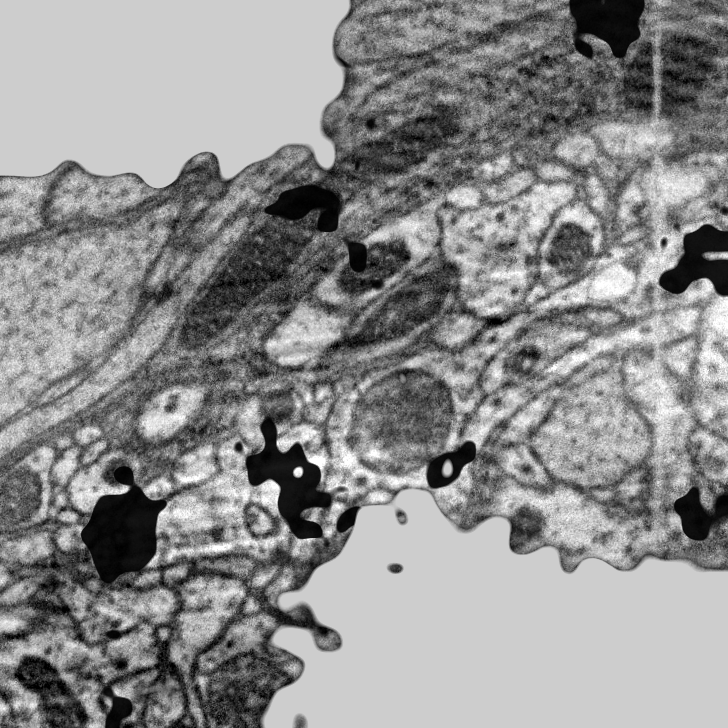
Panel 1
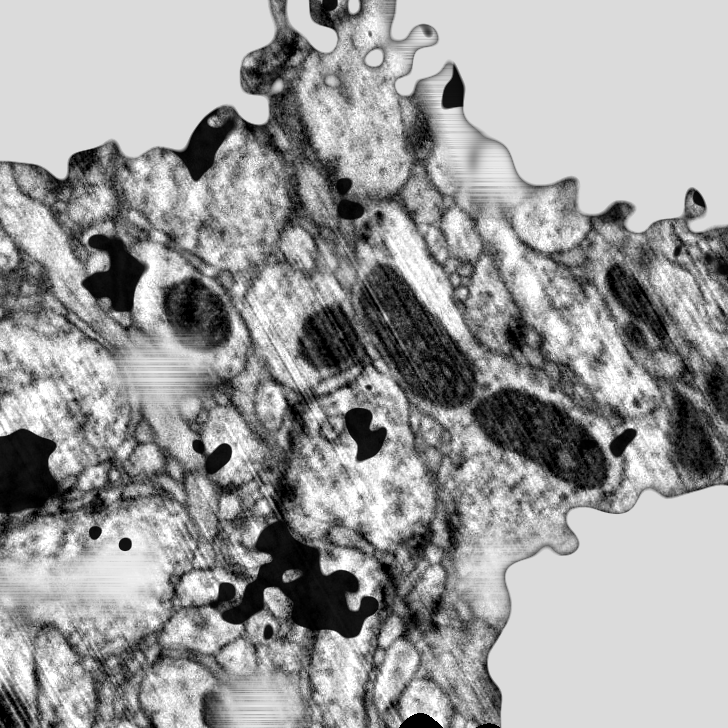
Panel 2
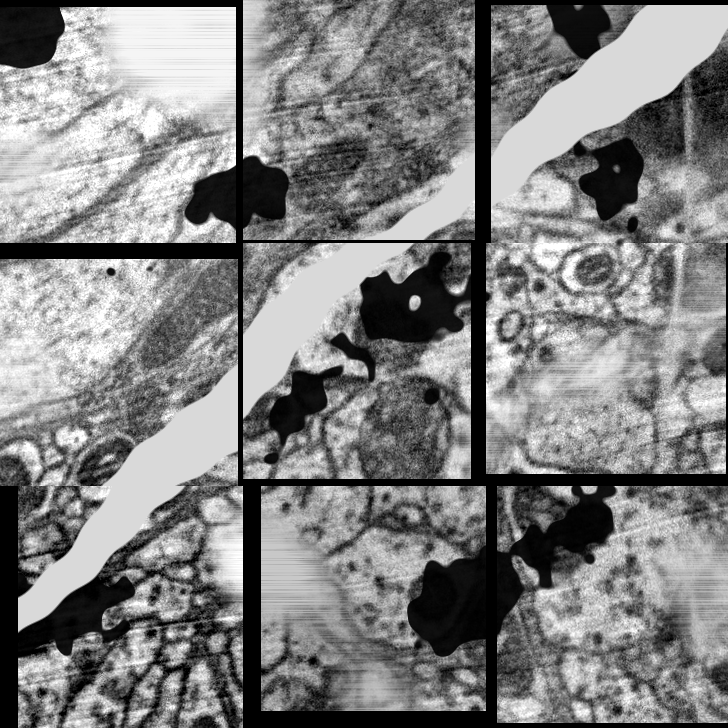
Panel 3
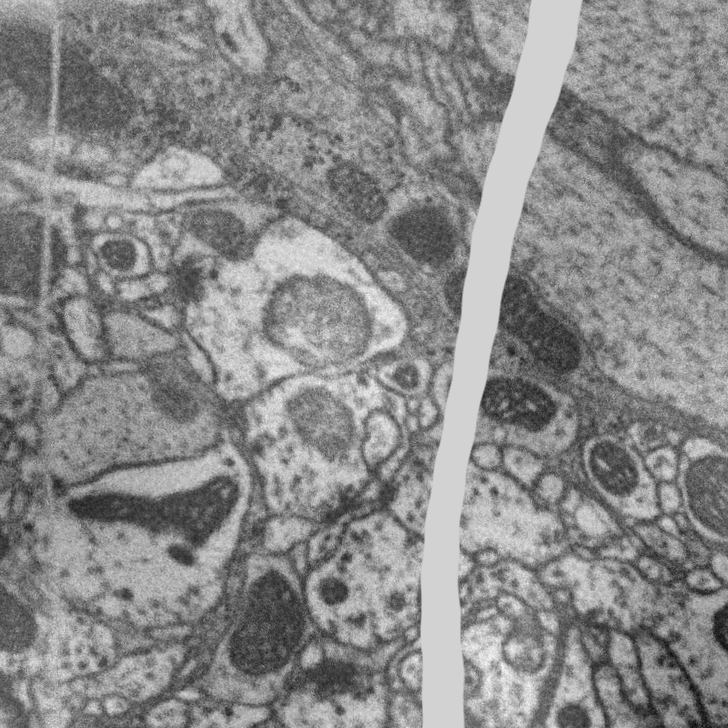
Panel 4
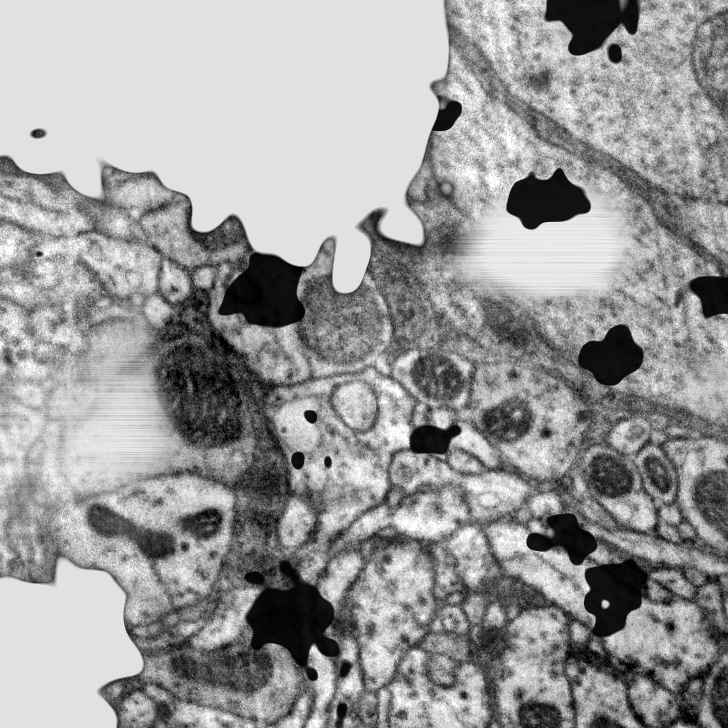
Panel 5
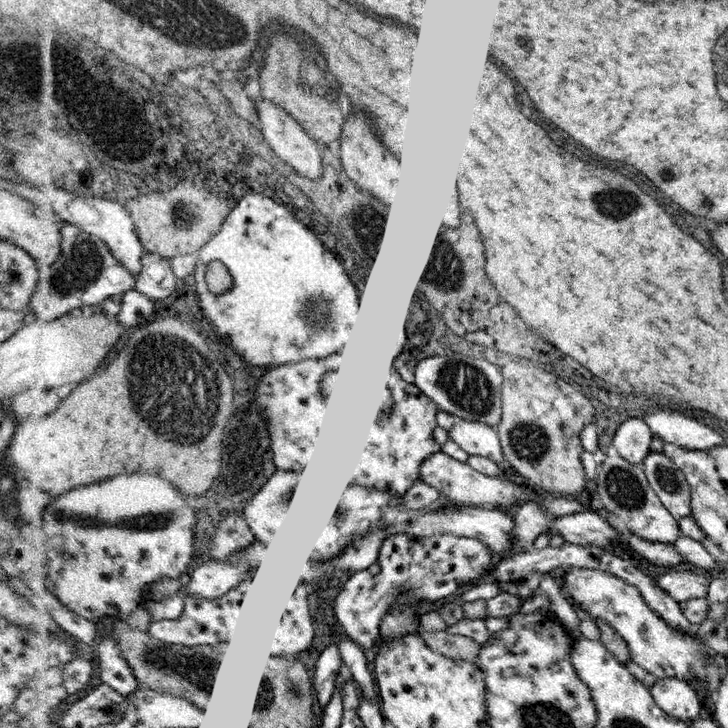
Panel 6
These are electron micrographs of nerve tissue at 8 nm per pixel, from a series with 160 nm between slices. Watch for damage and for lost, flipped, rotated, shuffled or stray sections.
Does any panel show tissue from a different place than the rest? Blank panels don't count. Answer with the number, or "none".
2

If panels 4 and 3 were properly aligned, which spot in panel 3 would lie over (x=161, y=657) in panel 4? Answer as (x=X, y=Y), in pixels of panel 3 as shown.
(x=599, y=686)

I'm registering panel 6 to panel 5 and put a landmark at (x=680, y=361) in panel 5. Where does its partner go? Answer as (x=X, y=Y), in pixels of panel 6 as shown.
(x=684, y=362)

